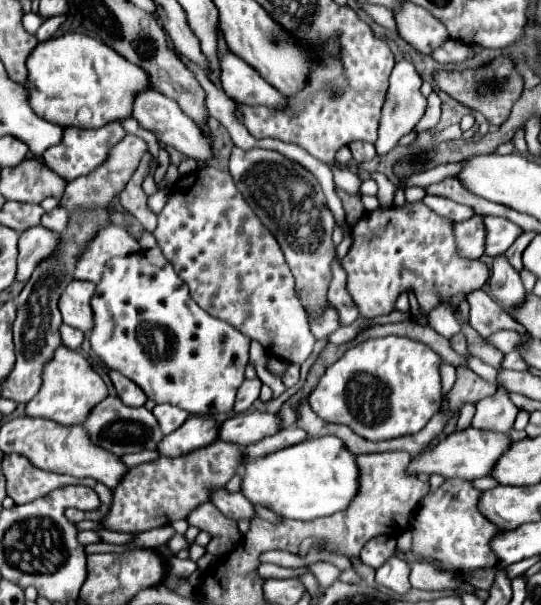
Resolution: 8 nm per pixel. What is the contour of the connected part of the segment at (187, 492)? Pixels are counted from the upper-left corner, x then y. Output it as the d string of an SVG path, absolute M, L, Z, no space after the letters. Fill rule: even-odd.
M217 441L207 449L197 449L183 457L159 457L153 463L133 467L113 489L113 505L103 525L111 531L141 533L185 519L197 505L209 501L209 491L223 487L239 465L243 465L241 449L233 443Z

